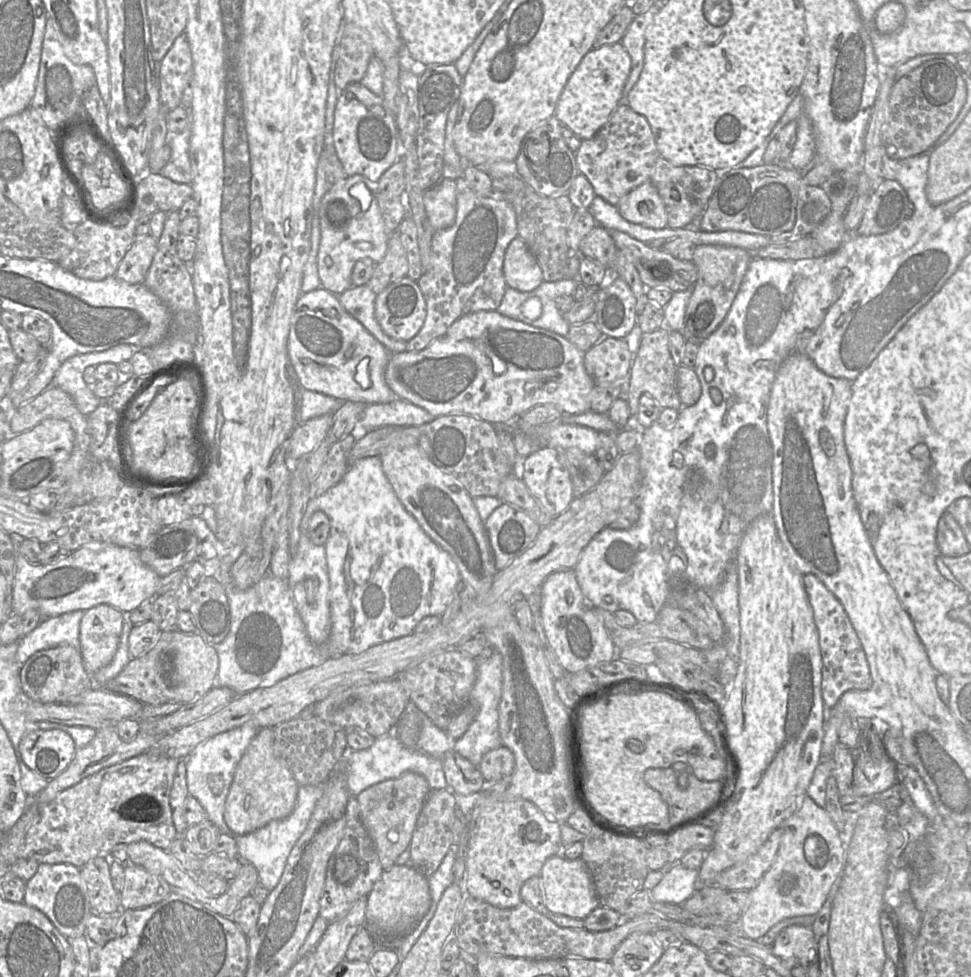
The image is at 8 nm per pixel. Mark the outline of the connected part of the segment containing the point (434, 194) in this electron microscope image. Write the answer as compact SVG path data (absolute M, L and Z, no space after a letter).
M443 177L439 183L426 191L424 206L435 232L451 227L457 213L456 179Z

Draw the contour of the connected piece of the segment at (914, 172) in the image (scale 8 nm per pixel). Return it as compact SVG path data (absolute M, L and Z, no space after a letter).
M925 151L901 160L887 158L884 154L883 160L883 179L896 180L906 191L909 200L914 206L916 215L923 218L924 216L942 215L947 212L943 211L942 204L934 206L929 203L926 197L925 188L928 179L929 152L930 151Z

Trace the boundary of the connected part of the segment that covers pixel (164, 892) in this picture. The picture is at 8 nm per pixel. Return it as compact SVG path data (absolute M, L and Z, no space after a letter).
M126 864L125 880L120 891L122 909L140 909L164 900L173 891L159 875L134 864Z

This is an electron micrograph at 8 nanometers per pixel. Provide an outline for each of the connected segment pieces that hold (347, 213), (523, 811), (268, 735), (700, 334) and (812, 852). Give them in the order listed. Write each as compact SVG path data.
M362 175L347 176L330 188L323 196L319 210L321 241L318 252L318 274L321 286L334 295L352 287L351 276L357 261L368 258L375 263L383 260L389 240L383 217L371 198L368 209L363 210L351 190L367 180Z
M480 792L480 798L478 799L474 809L472 810L470 823L469 823L469 842L467 846L467 860L466 860L466 886L469 895L474 898L483 900L495 907L498 908L514 908L522 903L522 898L520 896L520 890L522 885L531 877L539 876L542 870L542 867L546 860L554 855L558 855L562 851L562 842L561 842L561 832L560 832L560 823L566 822L557 822L554 819L551 819L545 813L543 813L536 805L532 802L525 799L518 800L505 800L503 798L488 798L485 795L482 795Z
M260 729L236 766L225 802L227 826L233 834L246 835L287 817L295 807L299 787L287 765L274 751L273 729Z
M696 245L692 262L698 270L698 278L686 307L681 332L687 342L700 345L720 326L740 289L752 258L752 253L742 247Z
M805 796L799 809L783 822L776 858L758 885L749 891L750 906L739 919L743 935L757 940L778 922L795 916L815 916L844 868L839 831L825 809Z

